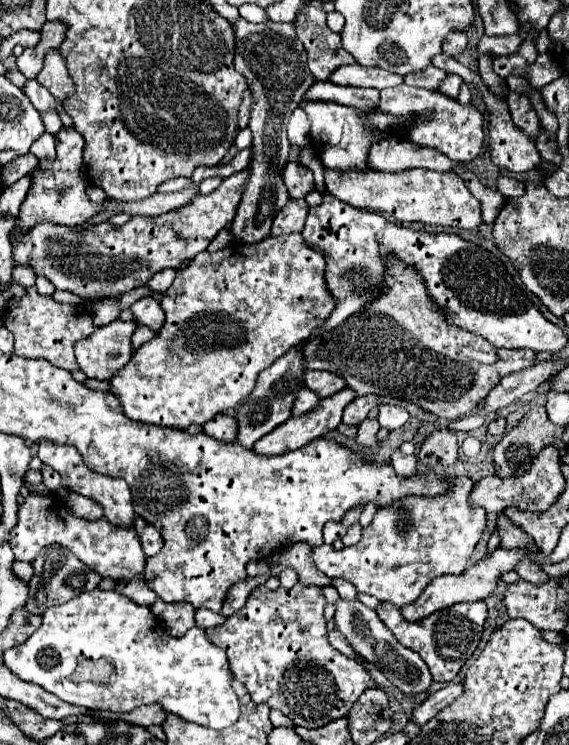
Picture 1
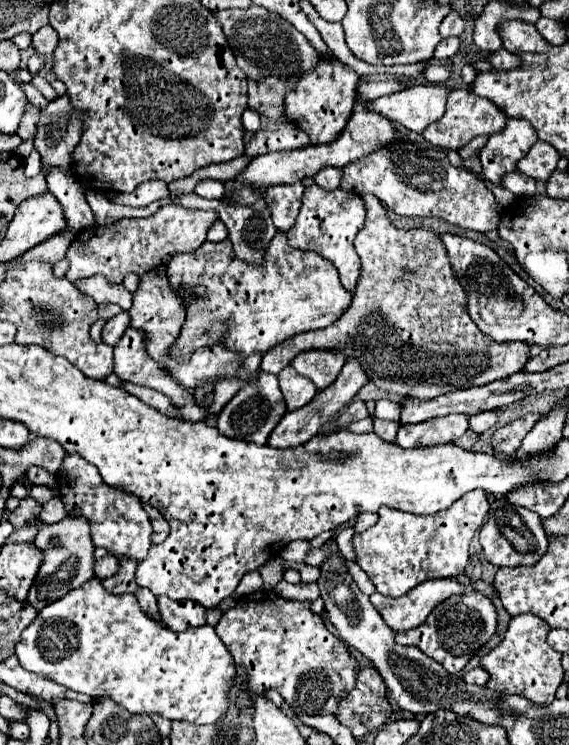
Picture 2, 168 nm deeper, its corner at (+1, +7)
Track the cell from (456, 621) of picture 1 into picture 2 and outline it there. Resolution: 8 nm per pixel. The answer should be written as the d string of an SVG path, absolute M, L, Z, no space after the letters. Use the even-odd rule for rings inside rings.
M471 590L471 592L465 592L461 596L447 598L441 606L437 606L429 614L425 624L421 624L421 626L417 626L409 632L399 632L395 636L395 640L399 644L417 646L427 656L431 656L433 660L443 664L443 668L449 674L459 674L465 668L465 664L495 634L495 630L497 630L497 610L495 610L495 606L491 604L491 600L487 596L483 596L481 592Z

